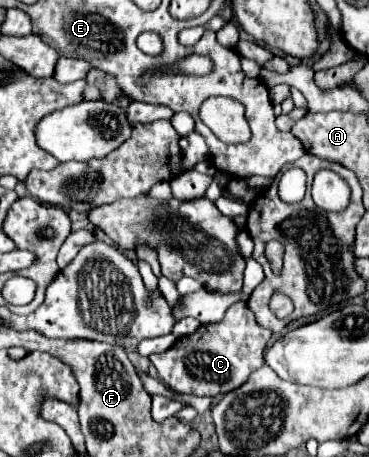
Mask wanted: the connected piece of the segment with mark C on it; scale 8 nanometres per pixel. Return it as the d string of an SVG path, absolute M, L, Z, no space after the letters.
M233 303L221 323L201 325L195 333L177 339L167 351L149 355L149 361L155 365L159 379L171 391L197 397L217 397L241 387L249 375L265 363L263 353L271 335L269 329L255 323L255 317L245 303Z

